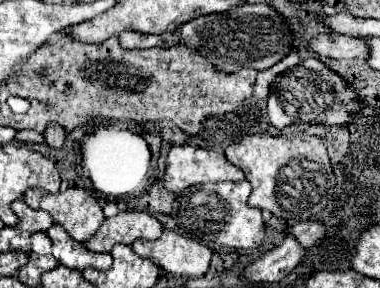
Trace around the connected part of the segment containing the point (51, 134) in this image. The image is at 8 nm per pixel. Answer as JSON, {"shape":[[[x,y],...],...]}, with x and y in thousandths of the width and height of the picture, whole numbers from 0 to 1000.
{"shape":[[[126,431],[111,472],[116,472],[116,486],[126,493],[126,507],[137,507],[137,514],[158,514],[158,507],[168,500],[174,458],[168,458],[168,444],[153,438],[153,431]]]}

